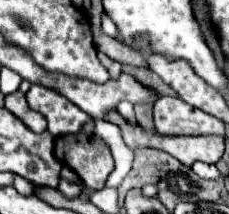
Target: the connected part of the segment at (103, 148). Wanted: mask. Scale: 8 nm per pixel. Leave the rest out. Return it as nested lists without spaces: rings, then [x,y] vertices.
[[[94,132],[60,136],[56,138],[54,152],[56,158],[72,168],[80,176],[80,180],[92,190],[104,188],[106,178],[114,170],[114,158],[108,144]]]

